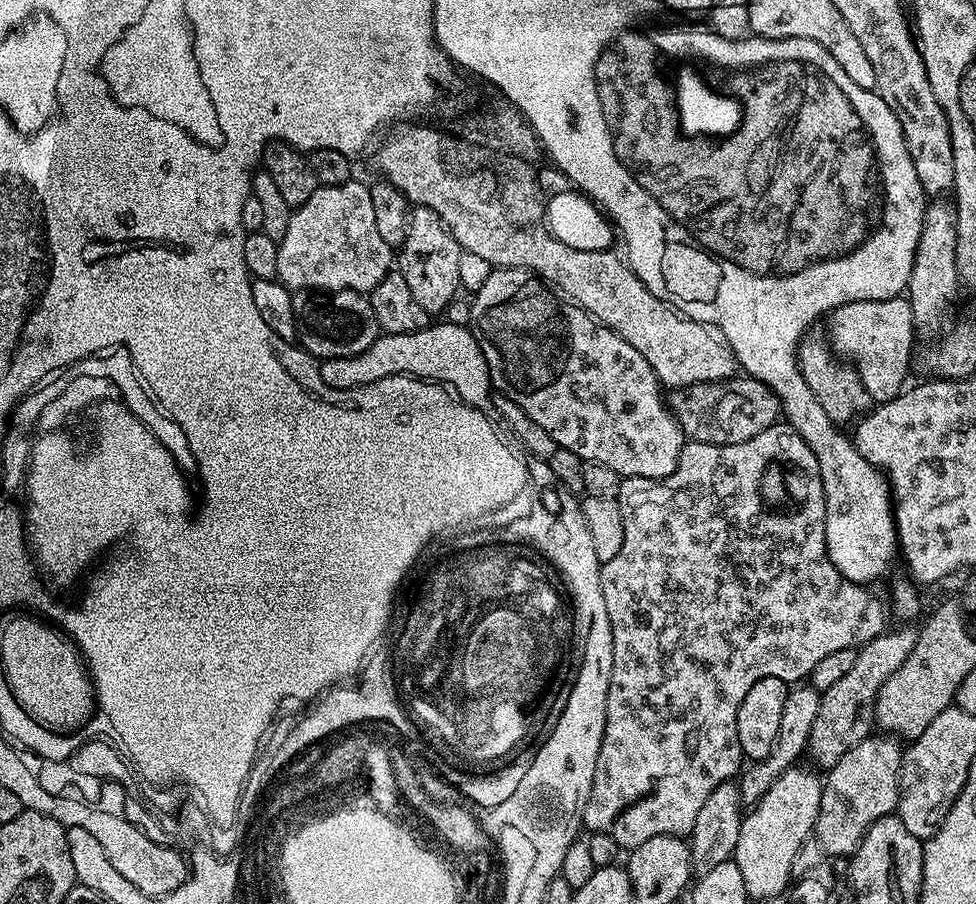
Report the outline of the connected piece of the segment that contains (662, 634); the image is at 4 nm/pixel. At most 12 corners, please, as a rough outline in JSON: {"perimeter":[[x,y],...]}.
{"perimeter":[[773,426],[623,477],[582,824],[687,837],[736,715],[885,631]]}

